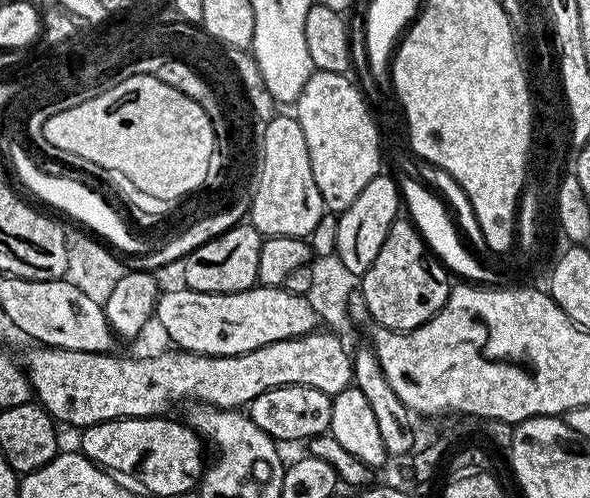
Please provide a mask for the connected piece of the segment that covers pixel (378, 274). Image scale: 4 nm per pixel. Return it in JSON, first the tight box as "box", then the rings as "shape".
{"box":[359,216,450,330],"shape":[[[401,216],[391,224],[371,268],[360,275],[359,292],[365,297],[370,319],[376,325],[389,330],[414,330],[443,308],[449,299],[449,278],[450,271],[431,253],[421,231],[408,217]]]}

